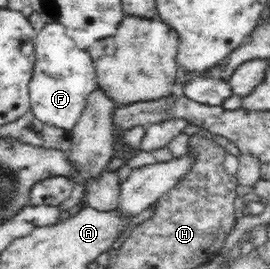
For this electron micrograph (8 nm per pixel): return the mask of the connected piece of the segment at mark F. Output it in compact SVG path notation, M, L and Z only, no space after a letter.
M46 24L37 32L36 39L32 41L36 68L29 82L30 111L41 122L70 131L84 114L88 97L98 88L96 67L87 49L81 50L71 44L72 39L62 25Z

